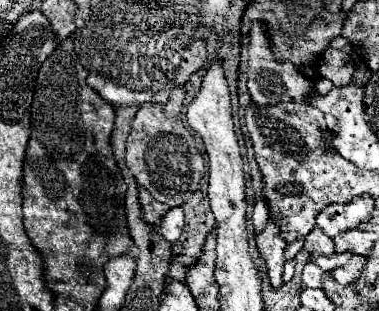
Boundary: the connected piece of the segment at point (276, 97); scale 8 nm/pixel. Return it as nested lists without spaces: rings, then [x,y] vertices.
[[[252,21],[250,23],[250,45],[248,45],[248,93],[252,97],[254,103],[258,105],[276,105],[280,101],[298,101],[304,103],[310,89],[314,89],[314,85],[296,69],[294,63],[290,61],[276,61],[272,49],[270,49],[270,41],[266,35],[266,27],[260,21]]]

